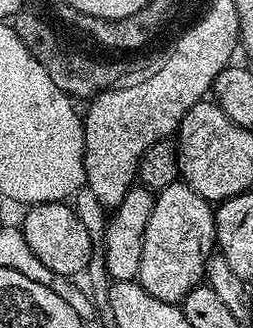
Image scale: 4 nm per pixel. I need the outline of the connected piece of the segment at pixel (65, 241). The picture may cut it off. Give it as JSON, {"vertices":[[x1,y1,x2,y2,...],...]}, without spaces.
{"vertices":[[64,201,30,205,24,210,25,218,19,221,27,244,43,267,49,268,59,276,76,278,89,265,93,257,93,237,85,226,85,221,72,209,72,204]]}

